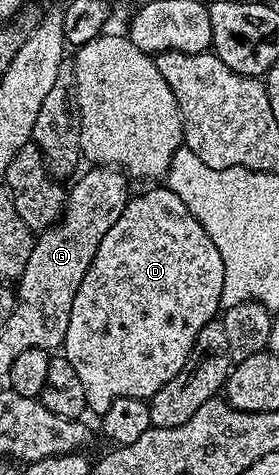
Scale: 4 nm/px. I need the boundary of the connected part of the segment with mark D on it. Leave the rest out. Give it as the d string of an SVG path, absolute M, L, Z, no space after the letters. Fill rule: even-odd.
M160 186L160 188L151 188L148 192L141 193L140 196L132 195L128 199L127 205L121 210L121 218L117 218L117 222L113 222L113 226L109 226L109 234L105 234L105 238L101 238L101 246L97 246L97 254L93 258L89 270L85 270L85 278L81 278L81 286L77 286L77 294L73 298L73 306L69 314L69 326L65 330L65 338L61 345L62 355L67 357L73 370L77 370L77 378L81 378L81 386L85 386L88 409L92 413L95 411L95 414L101 414L117 398L132 396L141 400L157 394L157 390L161 390L161 386L165 386L165 382L169 382L169 378L173 378L173 374L177 374L177 370L181 370L181 366L185 366L185 362L197 342L199 331L220 315L221 290L224 282L225 266L221 262L221 254L217 250L217 246L213 246L213 238L209 238L205 226L201 226L201 222L197 222L197 218L193 218L193 214L185 206L185 202L181 202L181 198L177 198L177 194L173 194L171 188Z

